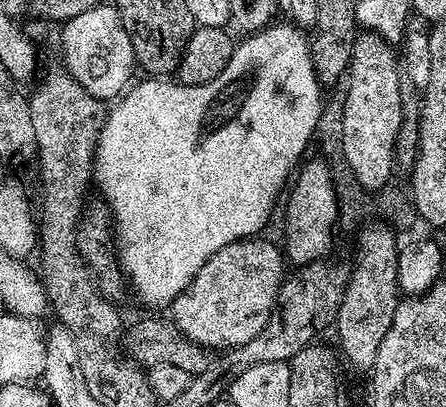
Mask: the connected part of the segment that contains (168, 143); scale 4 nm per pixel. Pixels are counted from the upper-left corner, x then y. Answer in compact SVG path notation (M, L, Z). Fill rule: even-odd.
M274 22L259 32L246 35L244 39L242 44L240 41L234 47L231 58L227 62L227 66L223 66L223 74L219 74L219 78L211 78L211 82L202 84L183 84L169 78L145 78L142 84L134 83L108 109L109 117L97 142L93 174L96 187L101 187L100 195L109 203L112 212L115 249L120 259L121 270L127 277L128 287L132 291L134 288L138 298L145 304L172 305L173 299L193 281L195 274L199 274L203 262L207 262L207 258L211 258L211 254L223 250L223 246L227 246L231 242L253 238L260 233L257 231L272 218L273 207L276 206L277 199L279 199L279 204L295 169L302 163L303 157L306 155L306 153L304 154L305 147L308 146L309 139L312 138L313 131L316 130L317 123L321 120L323 85L315 74L310 37L296 24Z

